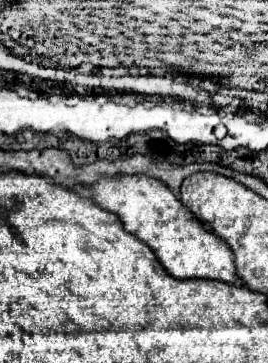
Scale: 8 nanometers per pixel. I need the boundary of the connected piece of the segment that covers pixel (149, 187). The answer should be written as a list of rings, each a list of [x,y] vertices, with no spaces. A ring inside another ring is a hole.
[[[120,175],[100,179],[90,187],[90,191],[94,203],[116,213],[124,229],[144,241],[172,277],[218,279],[224,283],[234,283],[238,279],[232,249],[216,233],[208,231],[206,225],[200,223],[162,181],[148,175]]]

